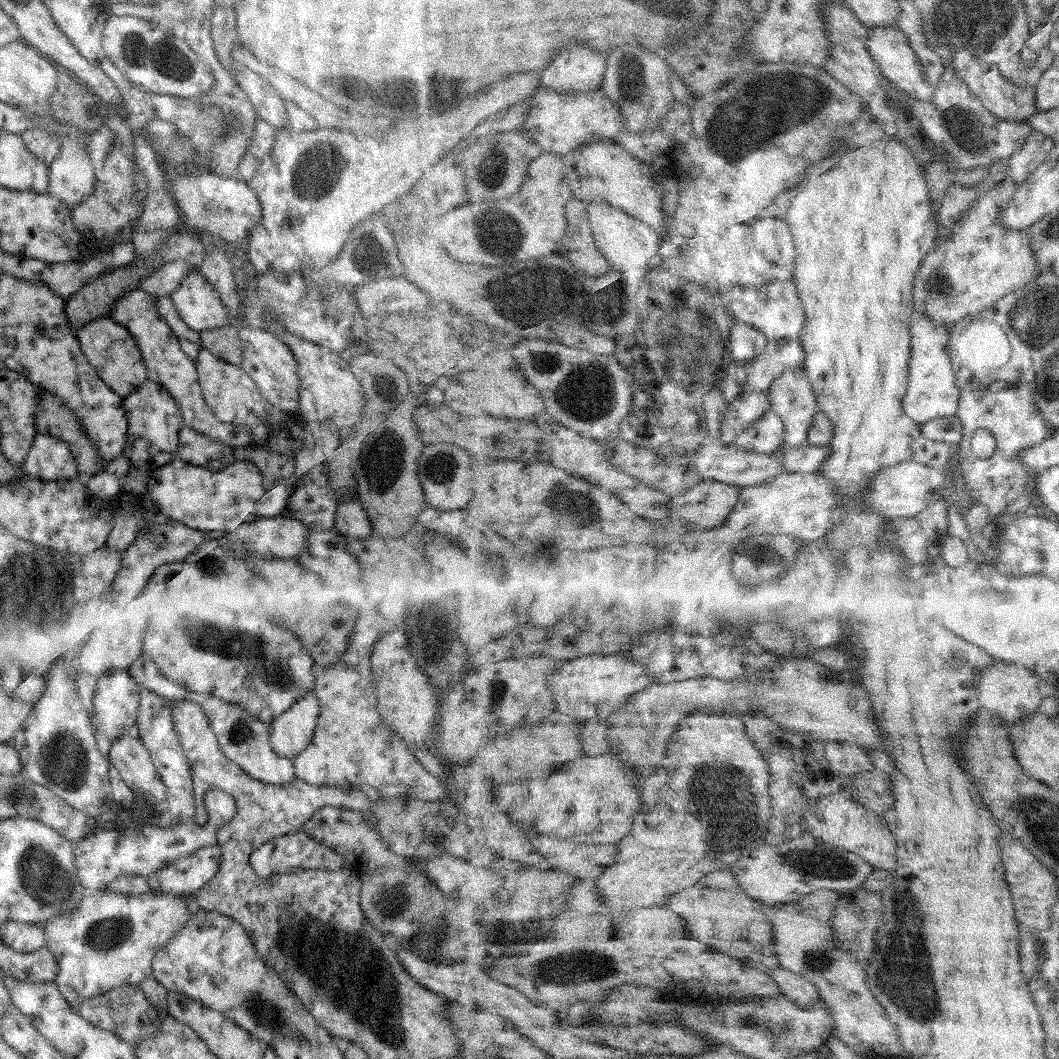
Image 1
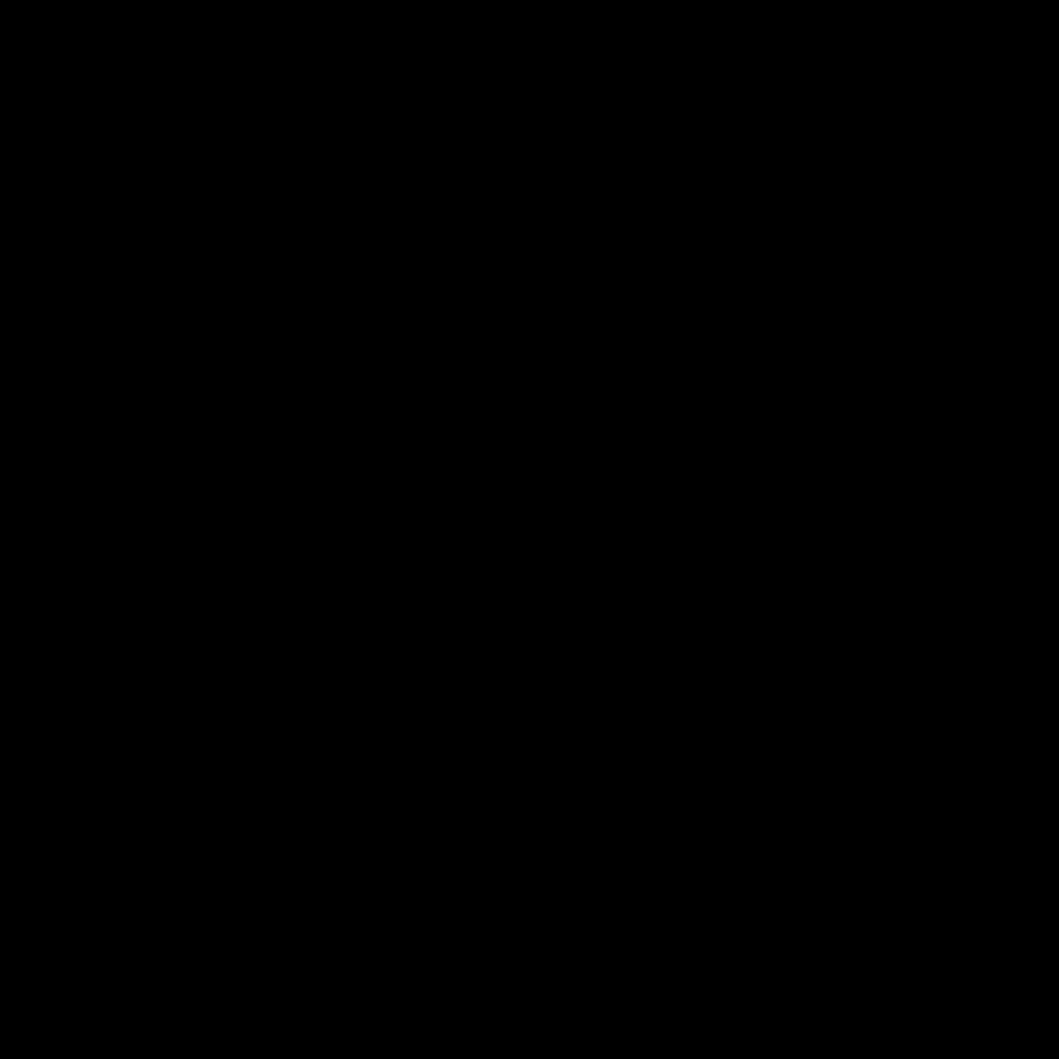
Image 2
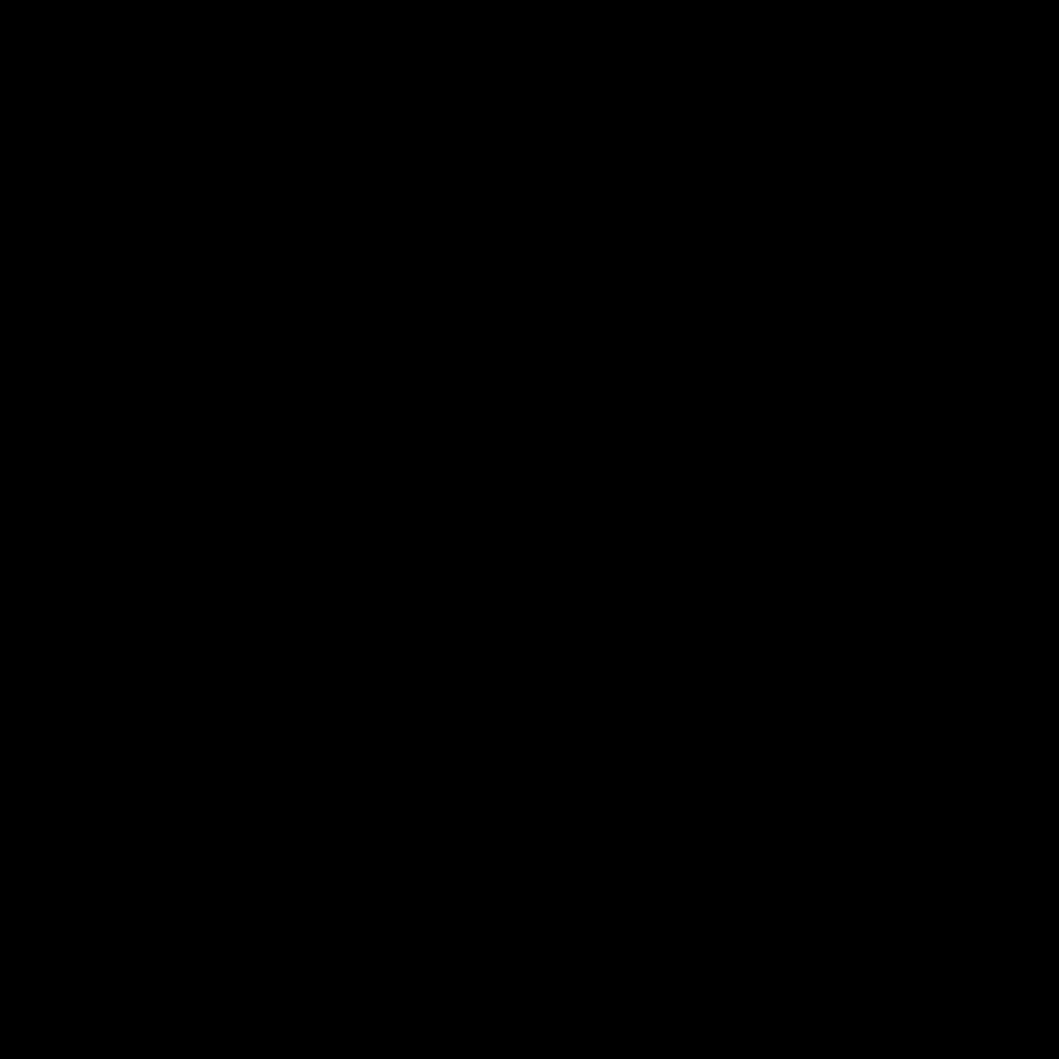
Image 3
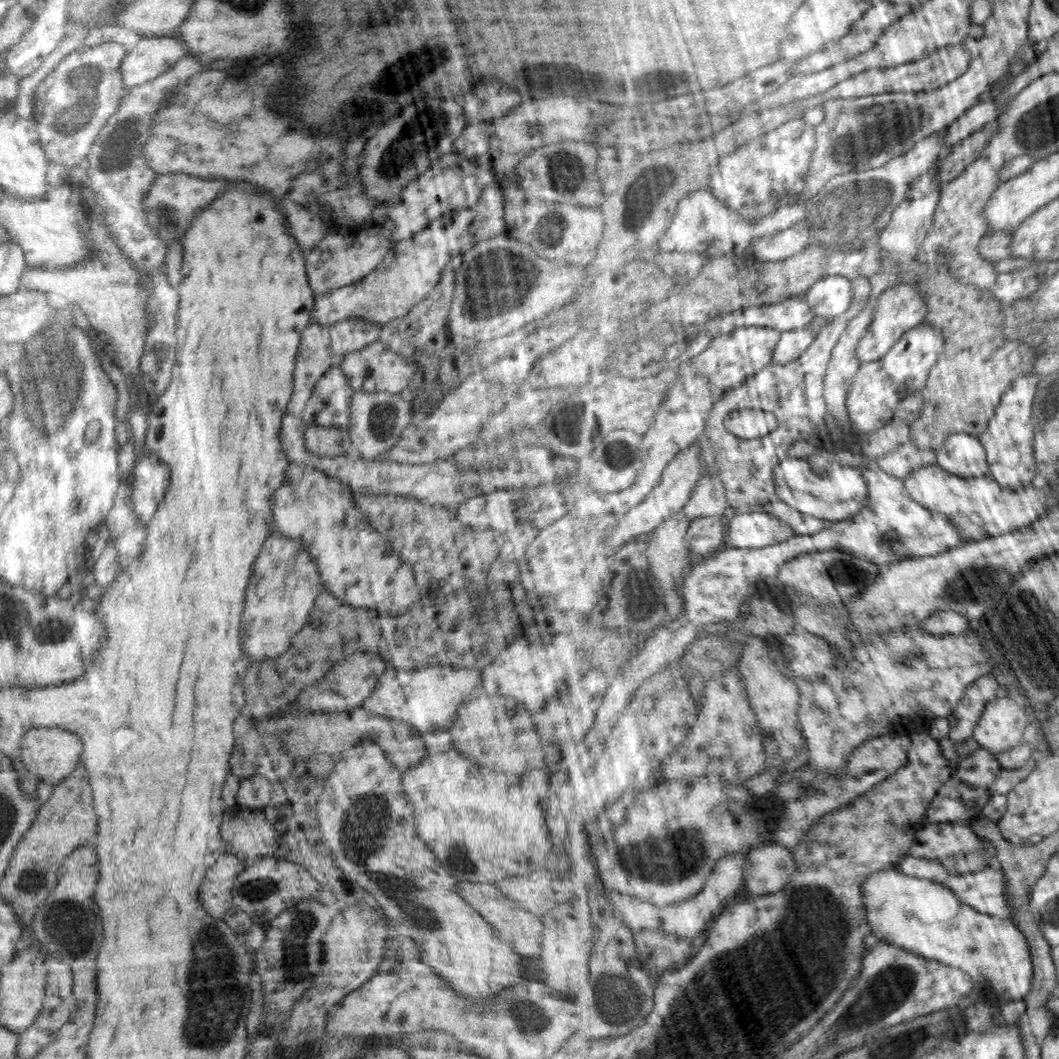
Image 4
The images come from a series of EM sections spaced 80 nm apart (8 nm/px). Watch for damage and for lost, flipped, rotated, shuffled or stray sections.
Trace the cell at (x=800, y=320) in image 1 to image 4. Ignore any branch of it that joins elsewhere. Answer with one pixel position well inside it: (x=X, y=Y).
(x=406, y=274)

